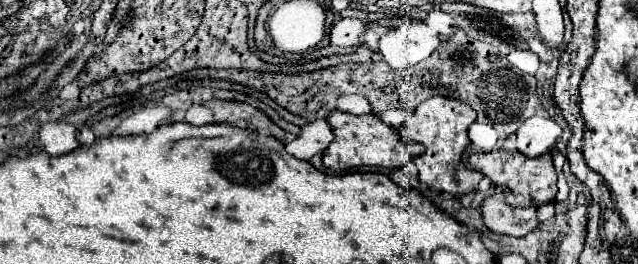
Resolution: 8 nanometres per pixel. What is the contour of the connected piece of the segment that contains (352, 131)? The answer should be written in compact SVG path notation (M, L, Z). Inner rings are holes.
M333 111L327 117L335 139L323 153L323 165L331 169L333 173L343 173L353 167L361 165L371 165L371 167L403 167L409 159L415 159L425 151L421 143L411 143L399 135L397 129L385 125L377 115L351 115L351 113L341 113Z

